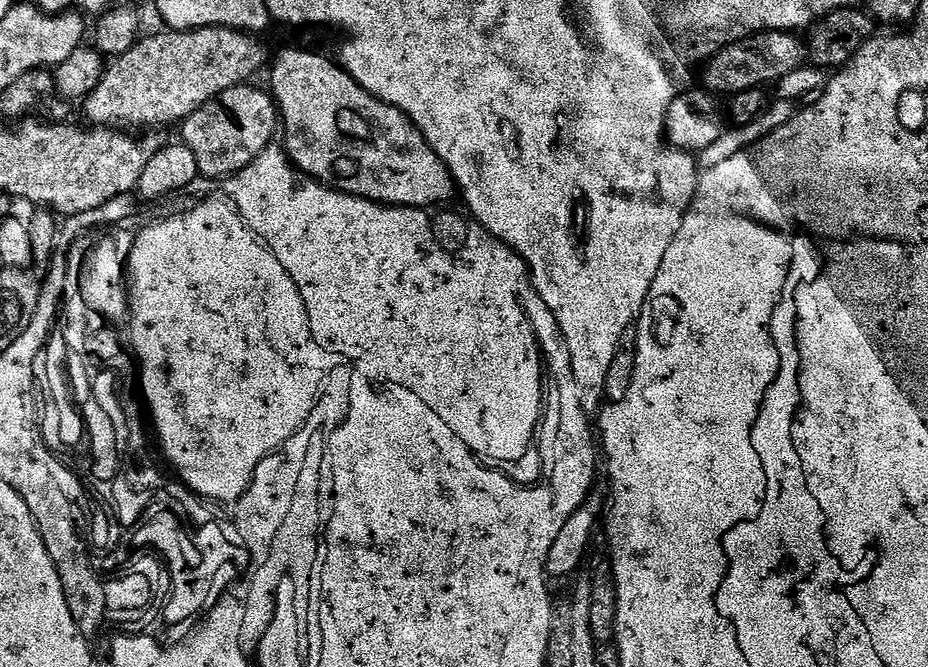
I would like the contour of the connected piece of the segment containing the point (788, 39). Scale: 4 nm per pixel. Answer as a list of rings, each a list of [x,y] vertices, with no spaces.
[[[795,31],[755,32],[745,40],[735,40],[718,50],[707,60],[702,68],[703,87],[720,98],[730,98],[742,90],[764,88],[775,85],[790,70],[805,67],[808,50],[803,39]]]

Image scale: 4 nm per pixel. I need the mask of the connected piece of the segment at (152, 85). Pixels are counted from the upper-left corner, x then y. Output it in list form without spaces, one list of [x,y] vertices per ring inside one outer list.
[[[205,26],[193,28],[190,32],[160,30],[157,36],[145,35],[137,39],[136,45],[126,50],[126,54],[111,61],[112,68],[110,64],[98,86],[83,101],[82,108],[92,123],[89,125],[119,126],[124,130],[164,128],[167,124],[176,123],[179,125],[218,94],[237,87],[241,82],[251,81],[248,79],[259,70],[260,63],[264,60],[264,48],[254,37],[248,35],[252,34],[235,28]]]

